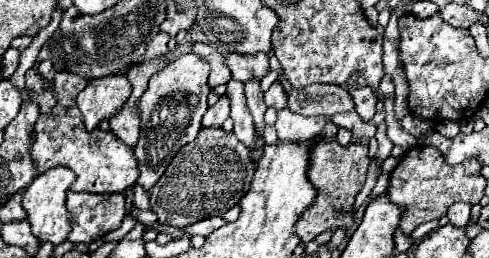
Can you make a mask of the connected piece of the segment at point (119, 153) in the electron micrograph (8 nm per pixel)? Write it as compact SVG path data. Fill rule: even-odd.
M51 60L41 62L39 72L43 74L43 78L51 80L57 104L51 116L39 114L39 120L35 124L35 144L31 148L31 158L39 168L37 174L43 174L59 164L67 166L77 174L77 180L71 186L73 192L115 194L115 192L125 192L129 186L133 186L139 178L139 168L133 148L127 148L121 140L115 140L113 132L103 132L99 128L87 132L83 128L83 116L75 104L75 98L89 82L79 74L55 70Z

